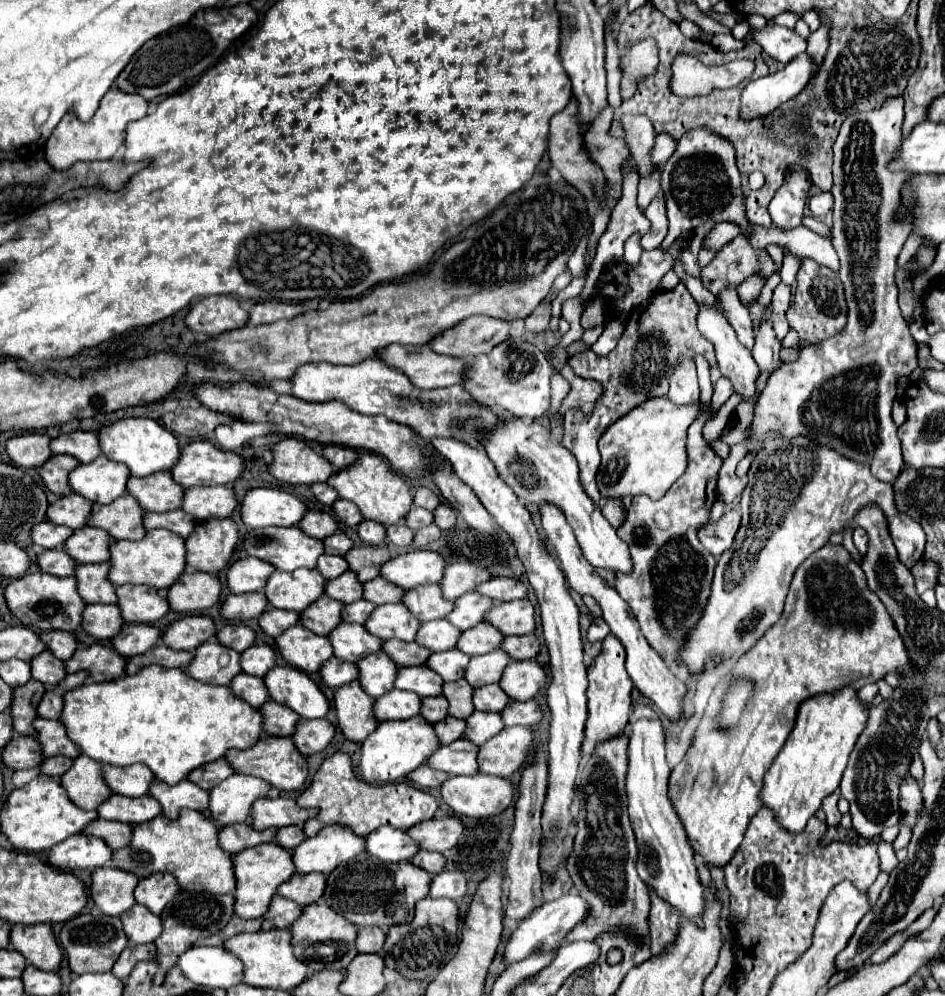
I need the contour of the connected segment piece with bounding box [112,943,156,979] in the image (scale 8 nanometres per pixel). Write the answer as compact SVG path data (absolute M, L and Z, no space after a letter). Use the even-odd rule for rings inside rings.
M154 943L130 945L124 949L124 953L120 953L120 959L116 961L112 973L120 979L126 979L138 961L150 961L150 959L156 959L156 945Z

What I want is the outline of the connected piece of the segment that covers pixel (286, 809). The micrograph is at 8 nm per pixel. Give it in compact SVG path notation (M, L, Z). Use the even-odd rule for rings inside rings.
M278 797L278 799L262 799L252 807L252 825L256 829L270 827L288 827L288 825L304 825L306 819L316 817L316 809L302 809L294 799Z

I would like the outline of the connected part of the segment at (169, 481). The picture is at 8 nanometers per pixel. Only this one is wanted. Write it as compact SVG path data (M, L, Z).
M160 471L148 477L132 477L128 481L128 493L136 497L146 511L166 513L182 507L184 487L172 479L170 471Z

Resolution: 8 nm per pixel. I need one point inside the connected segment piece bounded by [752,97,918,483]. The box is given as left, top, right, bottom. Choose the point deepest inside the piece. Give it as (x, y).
(840, 392)

